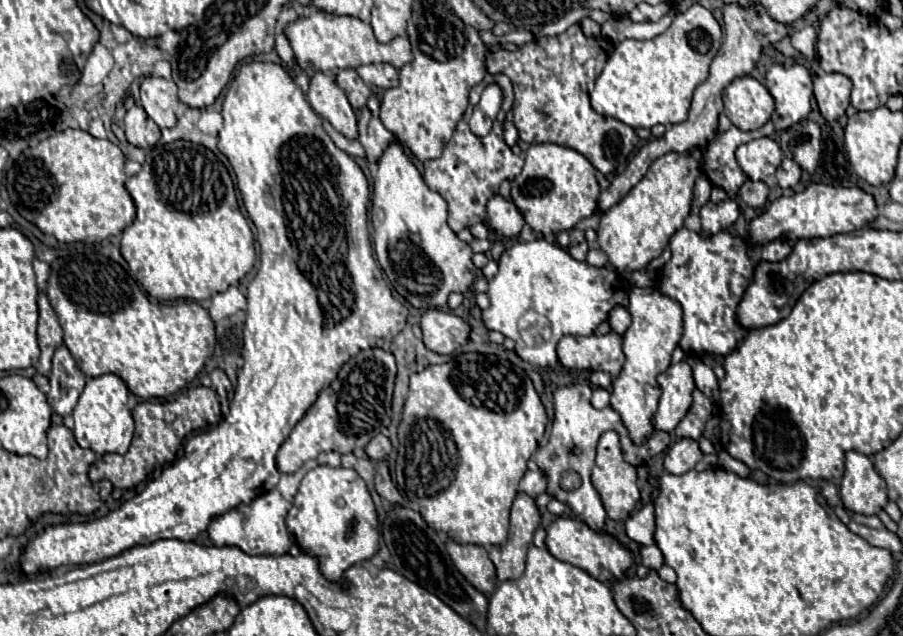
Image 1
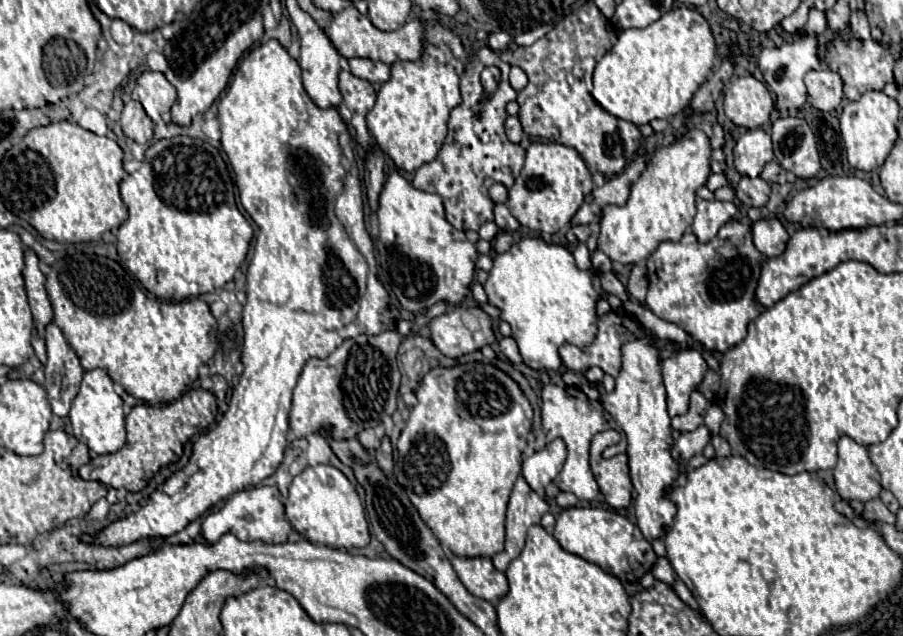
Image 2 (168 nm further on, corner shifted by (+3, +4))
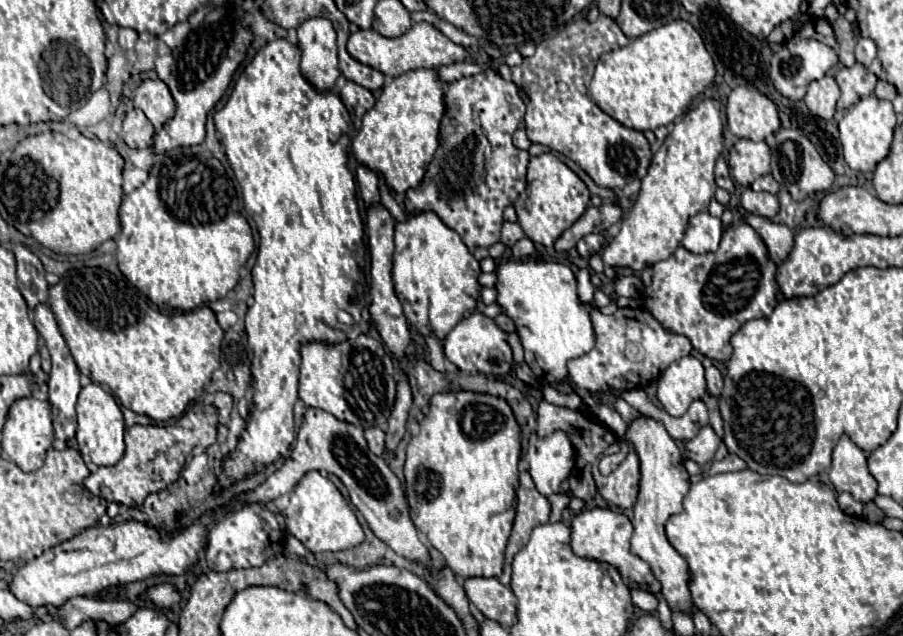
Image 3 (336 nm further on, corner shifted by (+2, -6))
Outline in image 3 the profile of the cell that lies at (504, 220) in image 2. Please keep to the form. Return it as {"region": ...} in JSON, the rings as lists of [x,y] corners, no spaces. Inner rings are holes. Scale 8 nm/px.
{"region":[[[506,221],[504,223],[504,227],[502,227],[502,243],[506,245],[506,247],[512,247],[518,239],[522,239],[524,237],[524,231],[522,231],[522,227],[518,225],[518,223],[510,223],[510,221]]]}

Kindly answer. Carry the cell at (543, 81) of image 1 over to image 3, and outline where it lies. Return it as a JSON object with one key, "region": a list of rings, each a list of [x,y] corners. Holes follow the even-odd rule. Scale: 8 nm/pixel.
{"region":[[[580,15],[558,35],[542,41],[536,53],[526,57],[522,65],[512,67],[512,81],[530,95],[524,117],[528,139],[560,151],[578,163],[594,183],[608,189],[622,189],[632,179],[642,179],[652,159],[646,137],[606,115],[588,93],[598,53],[602,55],[628,42],[614,19],[600,15],[596,21],[588,21],[586,15]]]}

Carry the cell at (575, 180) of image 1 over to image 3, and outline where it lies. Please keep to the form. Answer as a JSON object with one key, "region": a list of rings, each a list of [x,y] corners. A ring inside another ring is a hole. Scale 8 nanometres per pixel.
{"region":[[[544,153],[532,157],[528,163],[526,191],[516,199],[514,209],[518,215],[518,225],[528,239],[544,247],[552,247],[554,241],[586,211],[590,205],[590,191],[584,181],[556,155]]]}

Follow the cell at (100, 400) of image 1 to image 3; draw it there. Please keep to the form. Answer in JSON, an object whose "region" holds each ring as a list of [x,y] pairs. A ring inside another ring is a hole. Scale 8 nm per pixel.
{"region":[[[90,383],[78,395],[76,413],[78,413],[78,427],[76,427],[78,451],[84,457],[90,457],[90,461],[96,463],[98,467],[116,465],[122,459],[124,447],[126,447],[124,445],[124,429],[126,429],[124,417],[122,417],[122,411],[120,411],[116,399],[110,393],[106,393],[102,389],[102,385]]]}

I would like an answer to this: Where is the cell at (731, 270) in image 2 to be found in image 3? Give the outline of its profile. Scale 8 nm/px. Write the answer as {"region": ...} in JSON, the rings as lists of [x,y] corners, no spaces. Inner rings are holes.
{"region":[[[748,223],[726,227],[716,253],[694,255],[684,247],[652,267],[648,287],[644,287],[646,309],[672,333],[686,335],[704,357],[728,361],[732,355],[730,337],[748,319],[770,315],[776,307],[776,265],[770,261],[766,245]]]}

